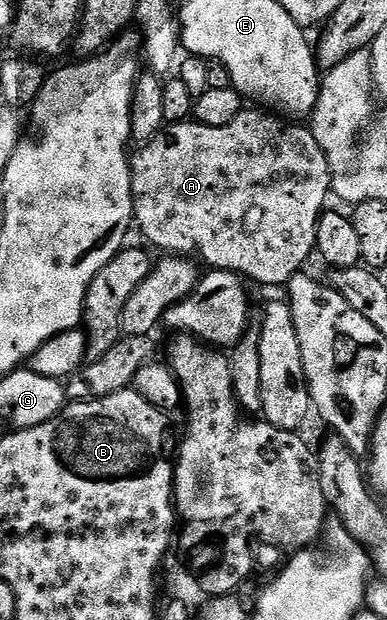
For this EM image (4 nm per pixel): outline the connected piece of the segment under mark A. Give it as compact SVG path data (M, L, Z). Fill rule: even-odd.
M244 109L240 111L239 116L233 121L229 121L229 125L221 125L220 127L206 127L204 123L198 121L180 121L174 125L168 126L166 130L162 132L158 137L150 140L139 152L134 152L133 155L133 186L135 189L135 223L143 230L143 235L152 243L155 247L160 247L161 252L170 253L172 256L182 256L182 257L196 257L195 255L200 255L208 264L208 268L214 269L216 271L234 271L248 280L256 279L259 283L264 283L267 287L275 287L278 283L283 283L283 285L290 284L291 278L293 276L300 274L304 270L303 267L307 263L307 258L312 254L313 256L317 251L318 244L318 233L319 233L319 219L323 215L325 208L328 206L327 194L330 196L332 194L333 188L331 186L331 166L327 160L327 153L325 149L321 147L317 141L317 137L311 132L310 126L300 125L298 122L292 121L286 117L280 117L278 114L272 113L267 109L251 109L255 111L250 111L250 109Z

